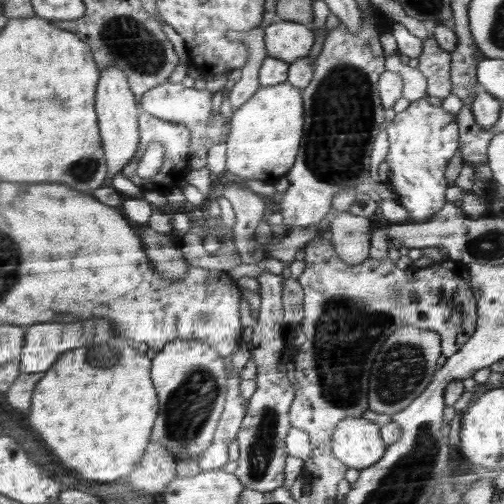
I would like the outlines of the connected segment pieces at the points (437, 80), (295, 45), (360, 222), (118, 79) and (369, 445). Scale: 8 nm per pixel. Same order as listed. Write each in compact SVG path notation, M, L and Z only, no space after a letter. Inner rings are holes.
M433 37L423 40L417 70L426 78L427 94L444 99L452 95L451 56L439 48Z
M292 21L271 23L265 29L265 48L271 58L294 62L310 53L315 36L310 26Z
M332 209L334 218L330 221L330 232L332 232L331 242L334 244L334 250L344 262L350 265L358 265L362 261L368 260L371 248L370 219L368 217L356 216L348 210Z
M109 66L103 71L103 78L99 83L98 110L100 110L100 126L103 143L109 164L111 179L116 174L122 174L130 162L134 160L143 135L140 130L141 105L132 90L131 79L126 71L118 66Z
M344 418L334 432L331 449L347 468L367 469L378 464L387 452L386 442L380 438L379 423L365 418Z

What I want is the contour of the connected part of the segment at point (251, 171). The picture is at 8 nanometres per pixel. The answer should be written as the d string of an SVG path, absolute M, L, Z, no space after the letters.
M283 83L278 86L260 87L249 100L238 108L231 120L232 132L228 144L228 173L236 175L240 182L248 183L249 180L260 180L270 185L275 185L276 180L289 172L296 160L303 132L303 121L306 117L306 108L303 107L302 90Z

